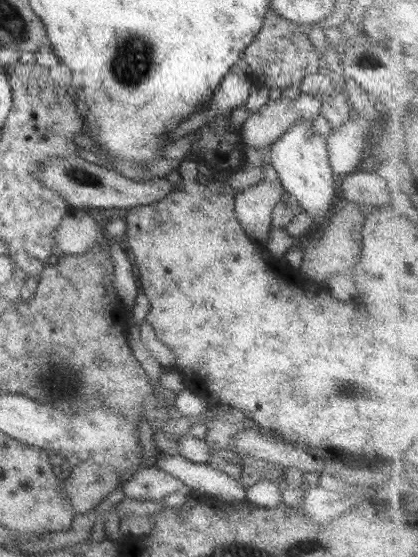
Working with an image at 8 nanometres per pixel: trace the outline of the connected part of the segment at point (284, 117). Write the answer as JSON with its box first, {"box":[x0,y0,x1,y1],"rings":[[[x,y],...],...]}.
{"box":[240,93,321,151],"rings":[[[300,93],[296,100],[280,97],[268,99],[241,125],[240,138],[243,145],[256,151],[272,145],[296,120],[313,121],[318,118],[321,102],[316,97]]]}

